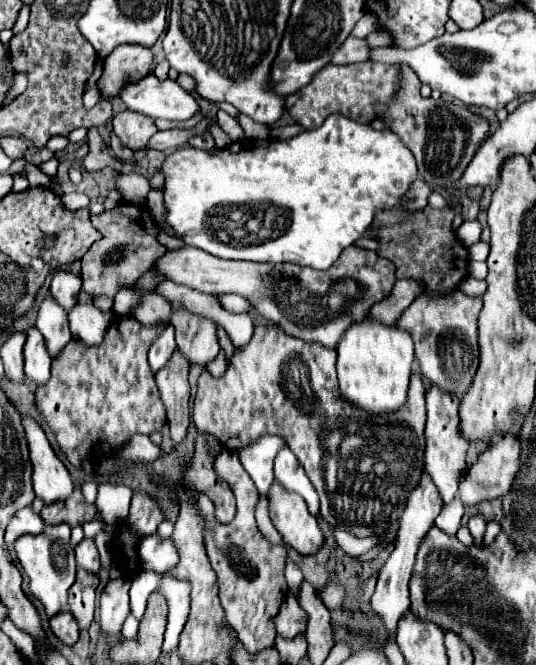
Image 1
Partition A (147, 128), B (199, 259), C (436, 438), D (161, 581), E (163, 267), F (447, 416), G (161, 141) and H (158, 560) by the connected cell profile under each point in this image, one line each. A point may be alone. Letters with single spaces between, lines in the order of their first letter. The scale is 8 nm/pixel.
A
B E
C F
D
G
H

